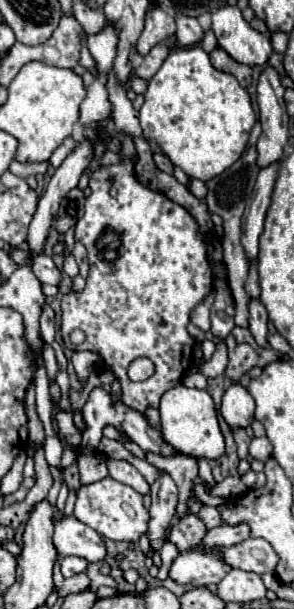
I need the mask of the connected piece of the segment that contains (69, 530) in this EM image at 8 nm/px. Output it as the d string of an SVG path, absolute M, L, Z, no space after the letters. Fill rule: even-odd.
M76 516L52 518L54 524L54 546L58 554L80 556L88 562L100 562L106 556L104 540L90 526L76 520Z

